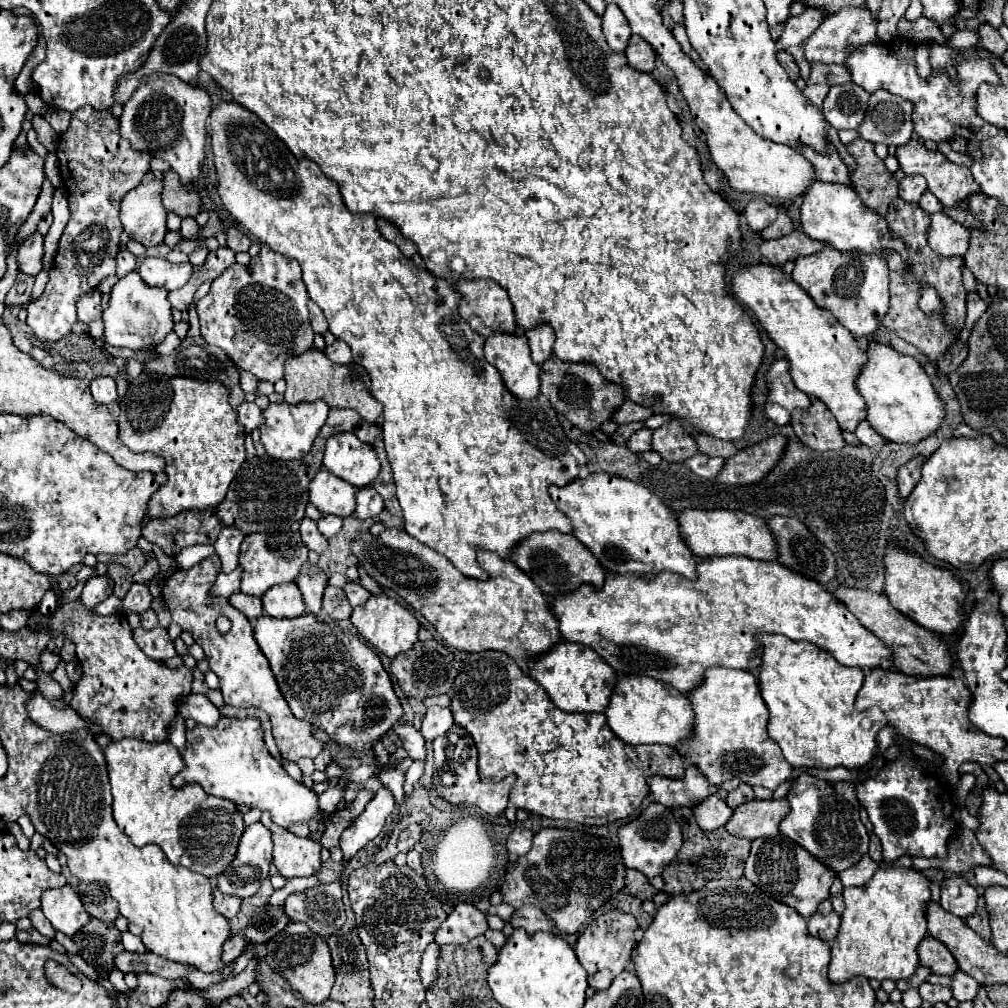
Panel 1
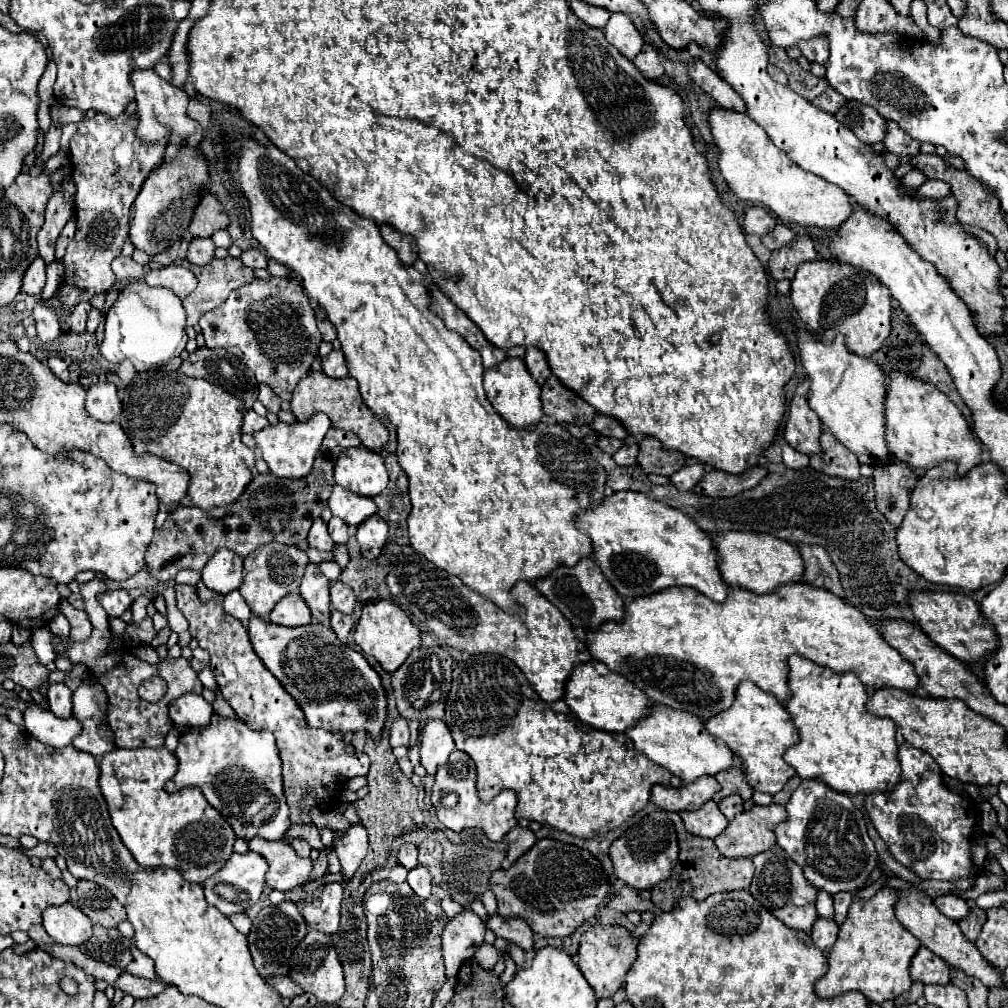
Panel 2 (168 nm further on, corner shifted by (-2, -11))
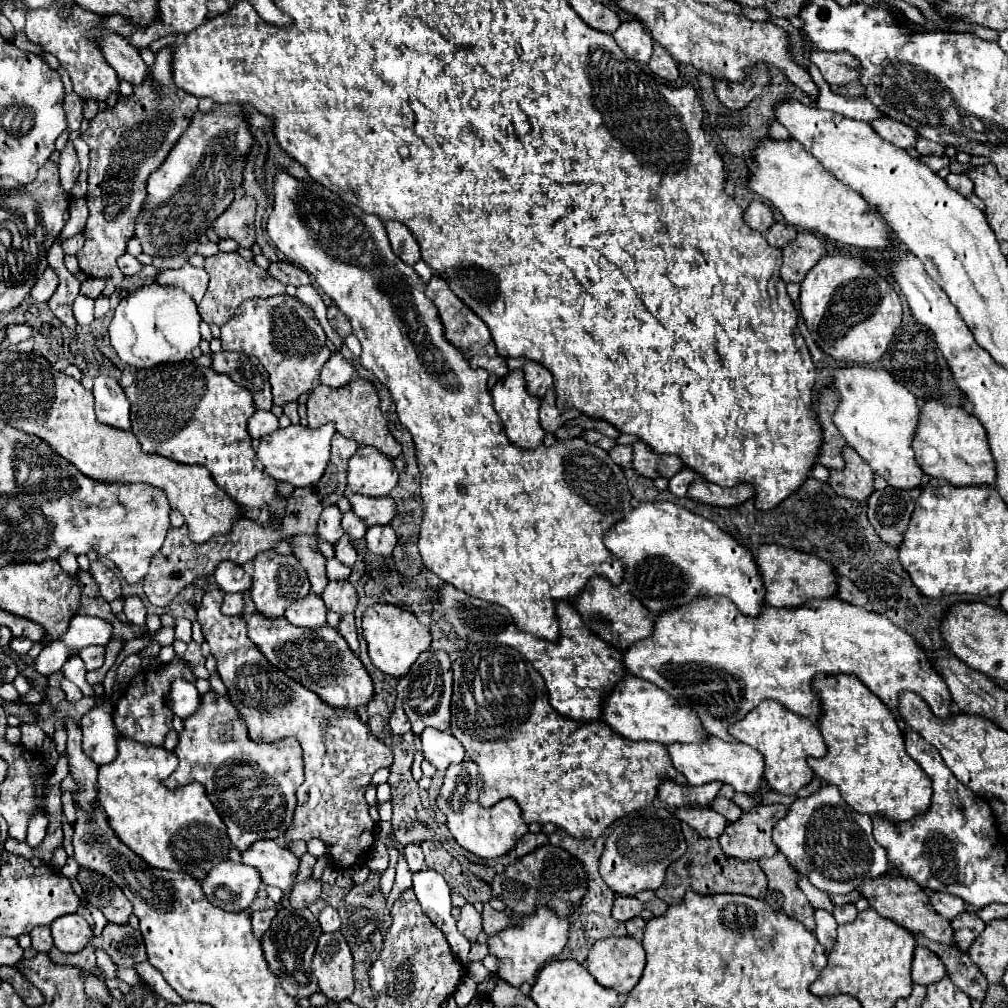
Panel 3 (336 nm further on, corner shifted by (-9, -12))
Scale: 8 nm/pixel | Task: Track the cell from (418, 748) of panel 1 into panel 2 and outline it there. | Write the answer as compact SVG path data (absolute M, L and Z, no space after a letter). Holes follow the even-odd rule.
M399 718L391 724L391 734L389 734L389 744L395 746L409 746L409 726L407 720Z

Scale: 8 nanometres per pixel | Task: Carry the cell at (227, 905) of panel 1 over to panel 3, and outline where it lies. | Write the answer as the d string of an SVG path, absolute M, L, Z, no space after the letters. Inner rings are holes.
M264 909L264 911L258 911L258 913L250 913L250 923L252 923L252 931L254 935L260 939L264 935L264 931L270 927L270 921L274 917L274 913L278 911L276 909Z

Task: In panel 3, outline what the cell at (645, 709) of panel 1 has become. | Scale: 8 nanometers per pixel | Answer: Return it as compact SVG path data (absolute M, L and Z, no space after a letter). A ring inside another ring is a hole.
M718 737L694 745L666 745L668 755L678 773L682 773L690 785L704 785L710 781L730 783L738 793L754 793L762 781L762 755L750 745L726 743Z

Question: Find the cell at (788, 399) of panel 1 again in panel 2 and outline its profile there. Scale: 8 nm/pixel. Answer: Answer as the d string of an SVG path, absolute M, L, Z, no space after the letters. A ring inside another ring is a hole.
M803 380L797 386L795 396L789 404L789 418L783 436L797 452L815 456L823 452L819 444L819 436L823 428L819 416L807 404L807 394L809 394L809 380Z

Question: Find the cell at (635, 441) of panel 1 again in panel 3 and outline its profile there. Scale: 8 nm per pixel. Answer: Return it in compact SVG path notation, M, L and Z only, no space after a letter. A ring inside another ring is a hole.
M616 445L610 453L614 463L618 463L620 467L630 467L630 457L632 457L632 445Z

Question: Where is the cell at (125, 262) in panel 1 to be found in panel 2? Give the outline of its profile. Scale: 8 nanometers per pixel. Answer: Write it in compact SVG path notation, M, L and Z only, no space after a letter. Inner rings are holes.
M117 256L111 264L117 280L139 280L143 276L143 266L139 266L133 258Z

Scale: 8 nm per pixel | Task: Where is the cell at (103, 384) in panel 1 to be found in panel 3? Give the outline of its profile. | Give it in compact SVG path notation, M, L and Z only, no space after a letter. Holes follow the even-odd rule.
M96 377L94 379L94 411L98 421L118 429L130 429L130 403L124 395L124 389L114 377Z

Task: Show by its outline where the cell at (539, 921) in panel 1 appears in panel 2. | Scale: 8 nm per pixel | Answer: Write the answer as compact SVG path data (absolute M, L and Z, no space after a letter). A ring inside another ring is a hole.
M493 914L493 916L487 916L485 924L489 930L495 932L497 938L509 940L509 942L521 946L523 950L533 948L533 932L531 932L531 928L527 928L527 924L523 924L523 920L503 918L501 914Z

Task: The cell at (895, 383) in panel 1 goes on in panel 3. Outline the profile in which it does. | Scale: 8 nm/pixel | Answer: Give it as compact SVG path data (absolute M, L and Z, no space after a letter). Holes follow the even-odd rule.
M926 399L920 405L912 449L918 465L926 475L944 479L952 485L958 485L958 487L966 487L974 483L992 485L996 479L994 457L990 453L984 427L974 415L966 413L962 407L944 405L938 399Z

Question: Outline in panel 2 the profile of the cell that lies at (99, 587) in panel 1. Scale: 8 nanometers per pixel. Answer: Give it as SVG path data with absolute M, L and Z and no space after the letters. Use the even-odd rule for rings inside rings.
M109 590L103 596L99 596L99 602L103 604L109 616L121 616L125 610L131 608L131 598L127 590Z

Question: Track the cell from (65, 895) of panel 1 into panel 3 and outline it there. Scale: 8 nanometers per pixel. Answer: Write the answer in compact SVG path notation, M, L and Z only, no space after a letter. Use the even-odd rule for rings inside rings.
M80 913L62 915L52 923L54 945L64 953L76 953L84 949L92 937L92 927Z

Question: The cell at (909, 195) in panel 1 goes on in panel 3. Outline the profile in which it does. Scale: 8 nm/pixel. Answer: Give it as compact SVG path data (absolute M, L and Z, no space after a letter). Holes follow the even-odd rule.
M950 173L950 175L946 177L946 183L948 183L952 189L956 189L958 193L962 193L964 197L972 193L972 181L970 181L968 177L964 177L964 175L954 175L954 173Z

